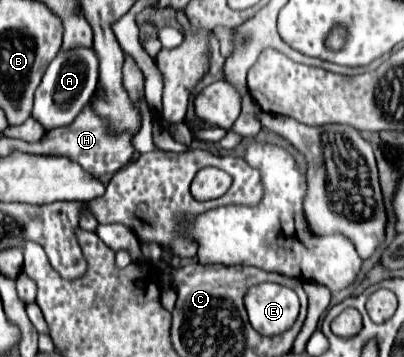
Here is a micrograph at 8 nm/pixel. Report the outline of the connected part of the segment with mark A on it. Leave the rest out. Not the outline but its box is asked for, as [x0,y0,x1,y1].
[33,48,97,132]

